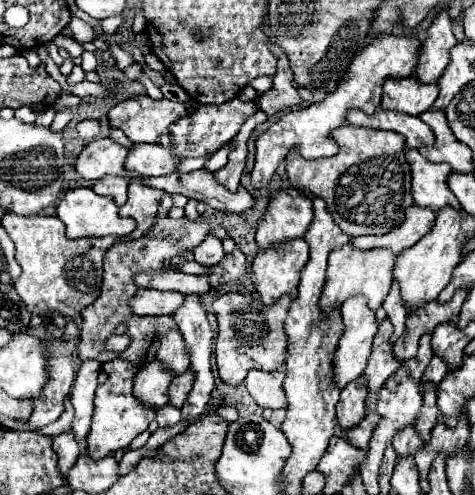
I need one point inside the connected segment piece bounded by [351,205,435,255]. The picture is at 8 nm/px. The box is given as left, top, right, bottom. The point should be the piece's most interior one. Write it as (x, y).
(419, 221)

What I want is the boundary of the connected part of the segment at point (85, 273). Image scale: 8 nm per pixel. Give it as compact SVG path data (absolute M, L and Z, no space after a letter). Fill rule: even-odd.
M5 213L3 225L15 243L15 259L23 269L21 277L15 281L15 291L31 315L49 317L51 313L61 313L63 317L77 317L87 305L93 305L101 289L103 257L117 241L115 237L85 237L71 241L65 237L65 225L59 217L47 215L21 217Z

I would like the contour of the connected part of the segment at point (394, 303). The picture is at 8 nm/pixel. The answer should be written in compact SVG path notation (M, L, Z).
M397 283L391 285L391 291L387 295L387 299L383 301L383 309L387 313L387 319L393 323L393 337L389 339L391 343L395 343L403 333L405 333L405 319L407 319L407 311L401 305L401 297L399 297L399 287Z

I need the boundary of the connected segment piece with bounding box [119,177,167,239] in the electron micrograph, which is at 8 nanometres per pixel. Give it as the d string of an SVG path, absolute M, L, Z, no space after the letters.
M133 177L129 181L129 199L127 203L119 209L123 217L133 217L137 221L137 231L133 231L127 239L137 239L141 237L153 223L161 205L161 199L167 193L163 193L163 189L155 189L143 183L141 177Z

